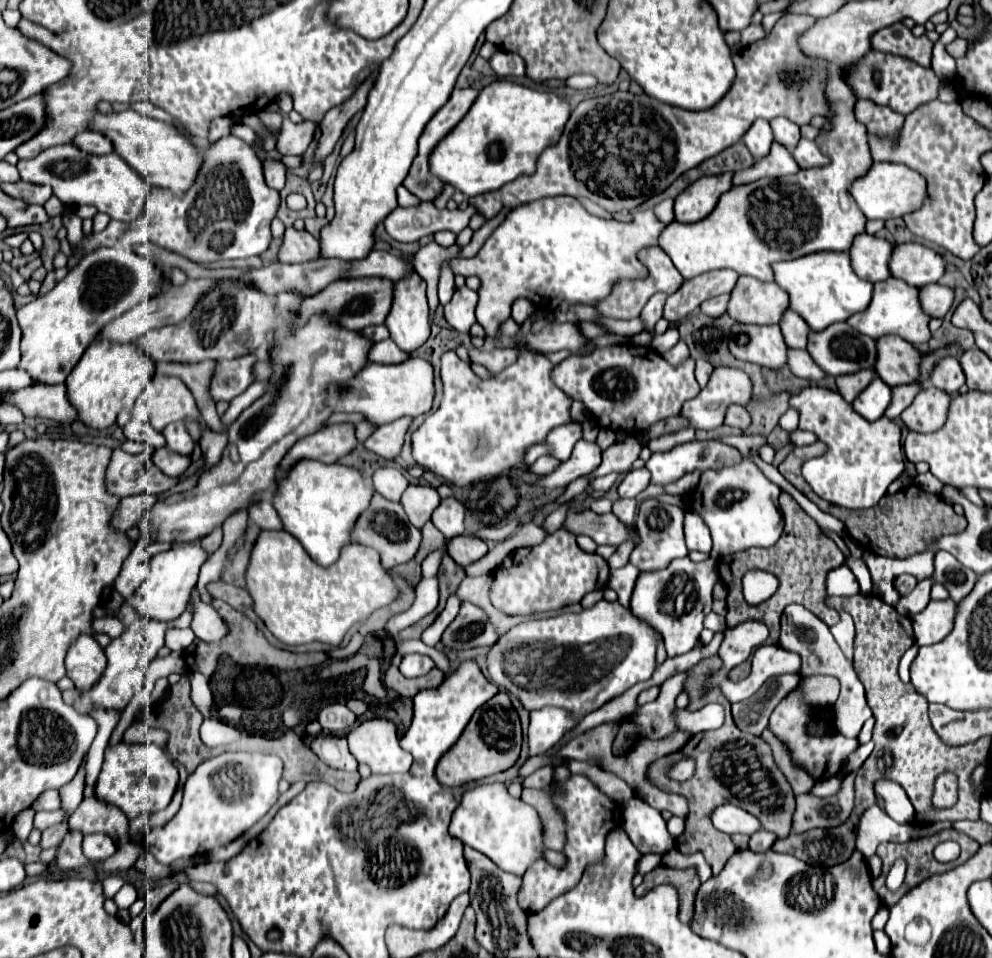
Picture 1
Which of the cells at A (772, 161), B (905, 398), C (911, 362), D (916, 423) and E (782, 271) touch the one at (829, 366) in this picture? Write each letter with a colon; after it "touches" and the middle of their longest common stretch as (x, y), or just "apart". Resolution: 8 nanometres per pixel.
A: apart
B: apart
C: touches (877, 355)
D: apart
E: touches (827, 326)

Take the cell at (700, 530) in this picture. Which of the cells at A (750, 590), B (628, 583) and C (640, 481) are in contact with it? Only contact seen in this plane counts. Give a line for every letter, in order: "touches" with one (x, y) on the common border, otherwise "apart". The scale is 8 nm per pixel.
A: apart
B: apart
C: apart

